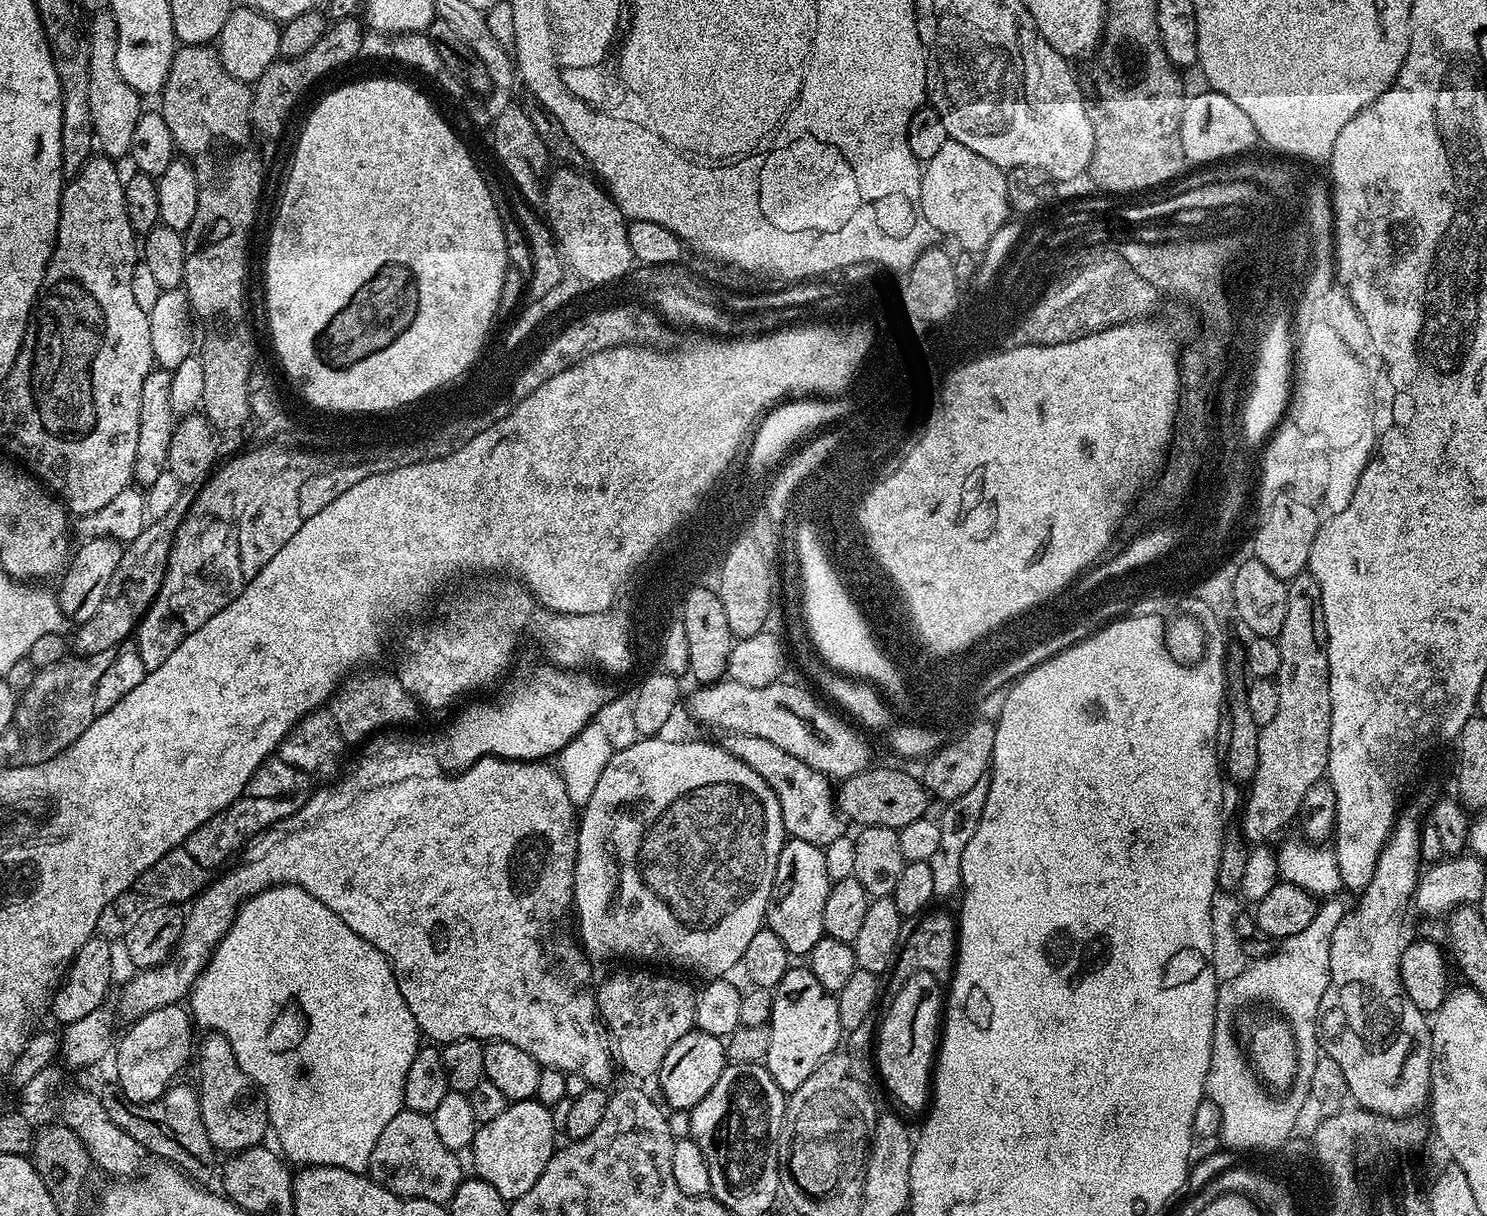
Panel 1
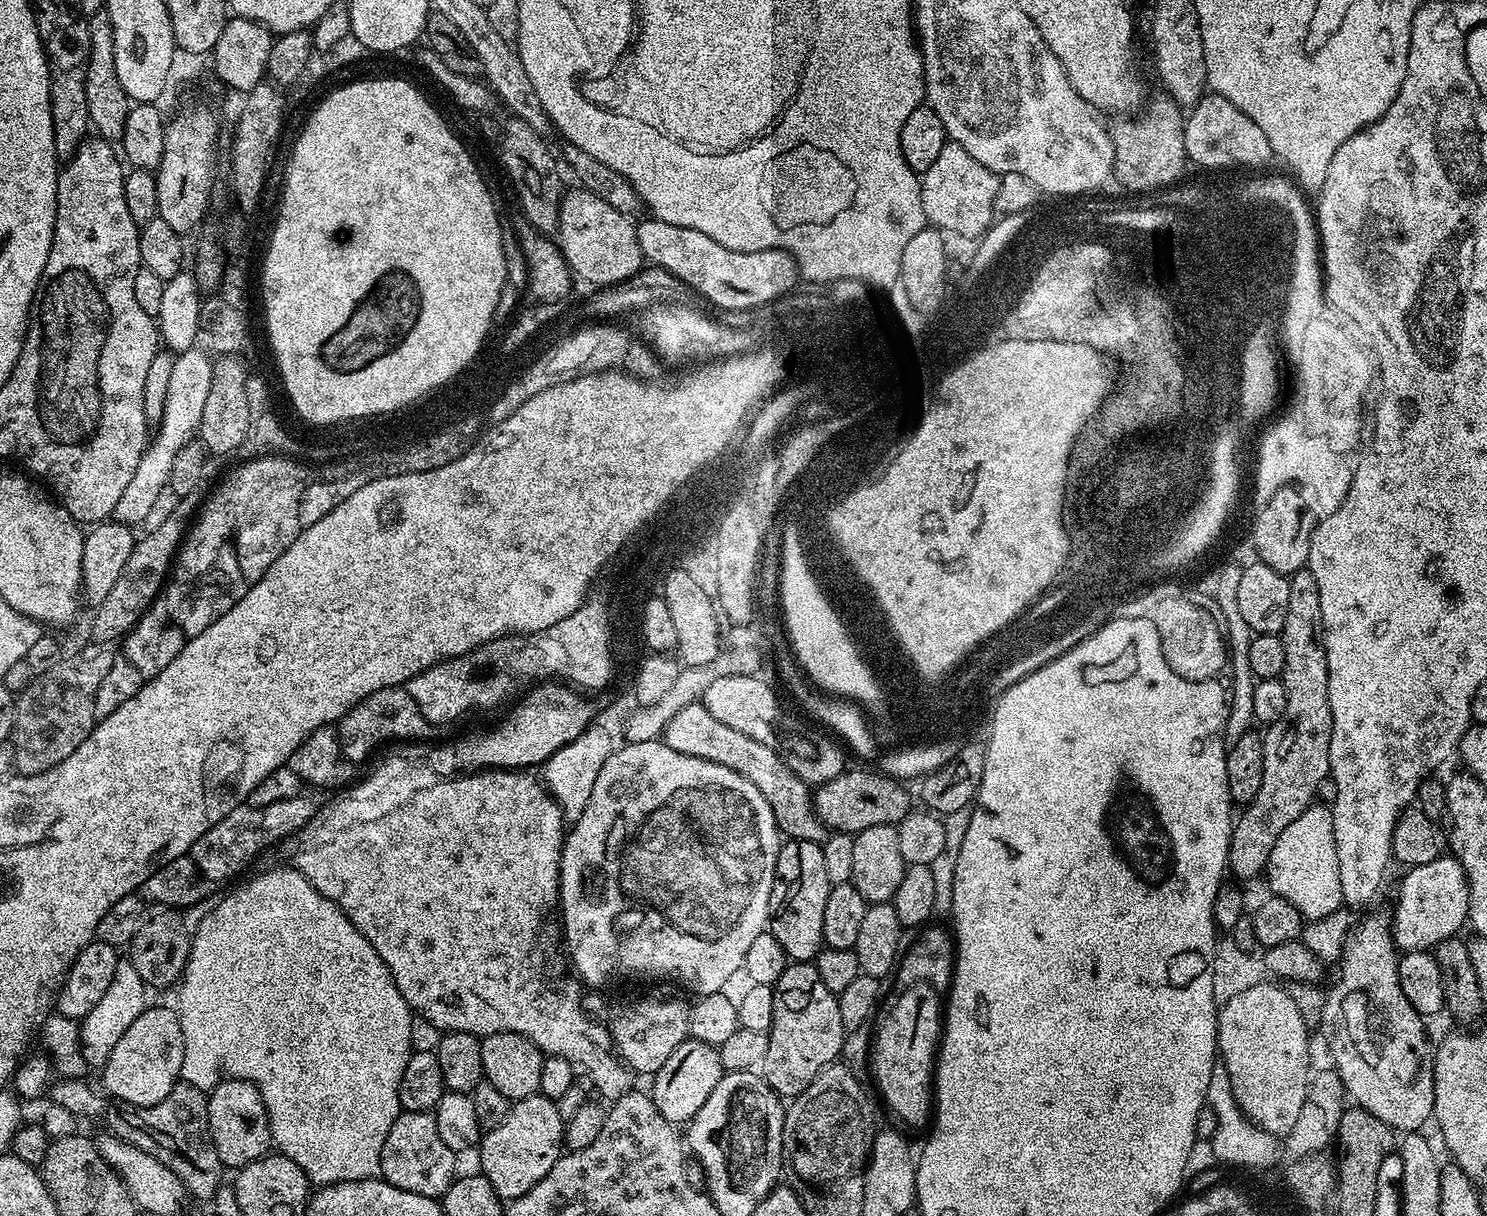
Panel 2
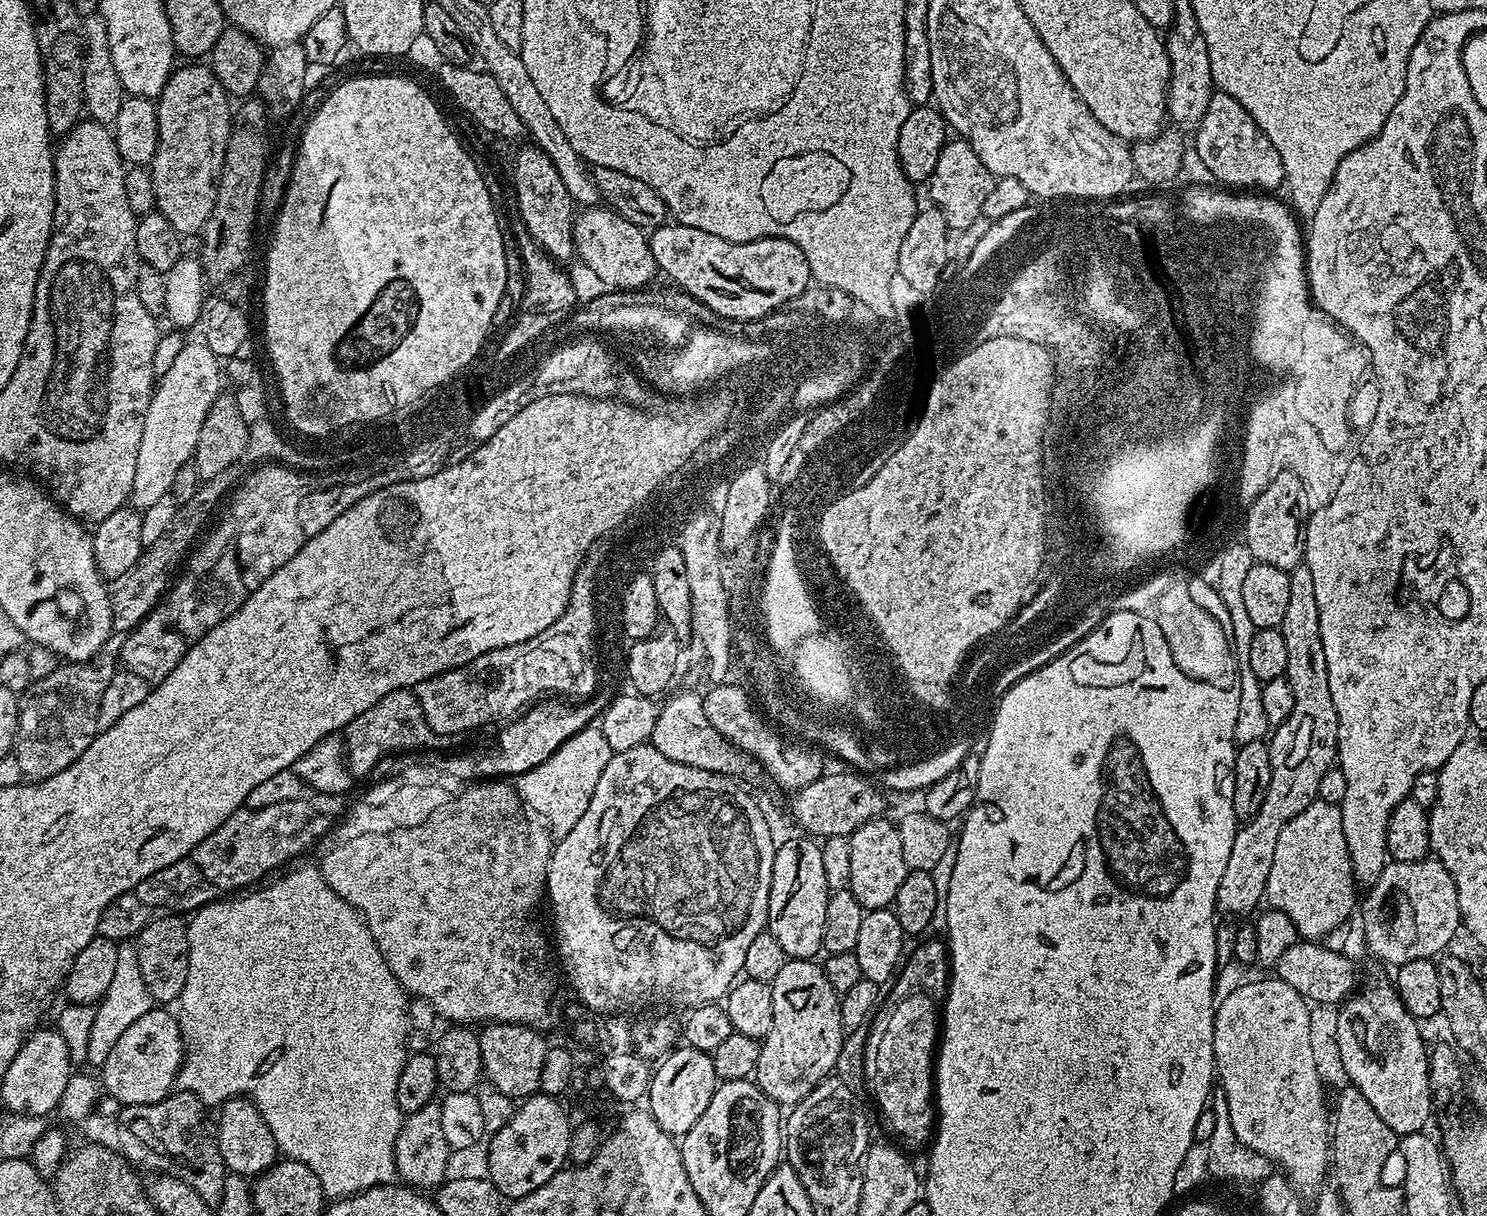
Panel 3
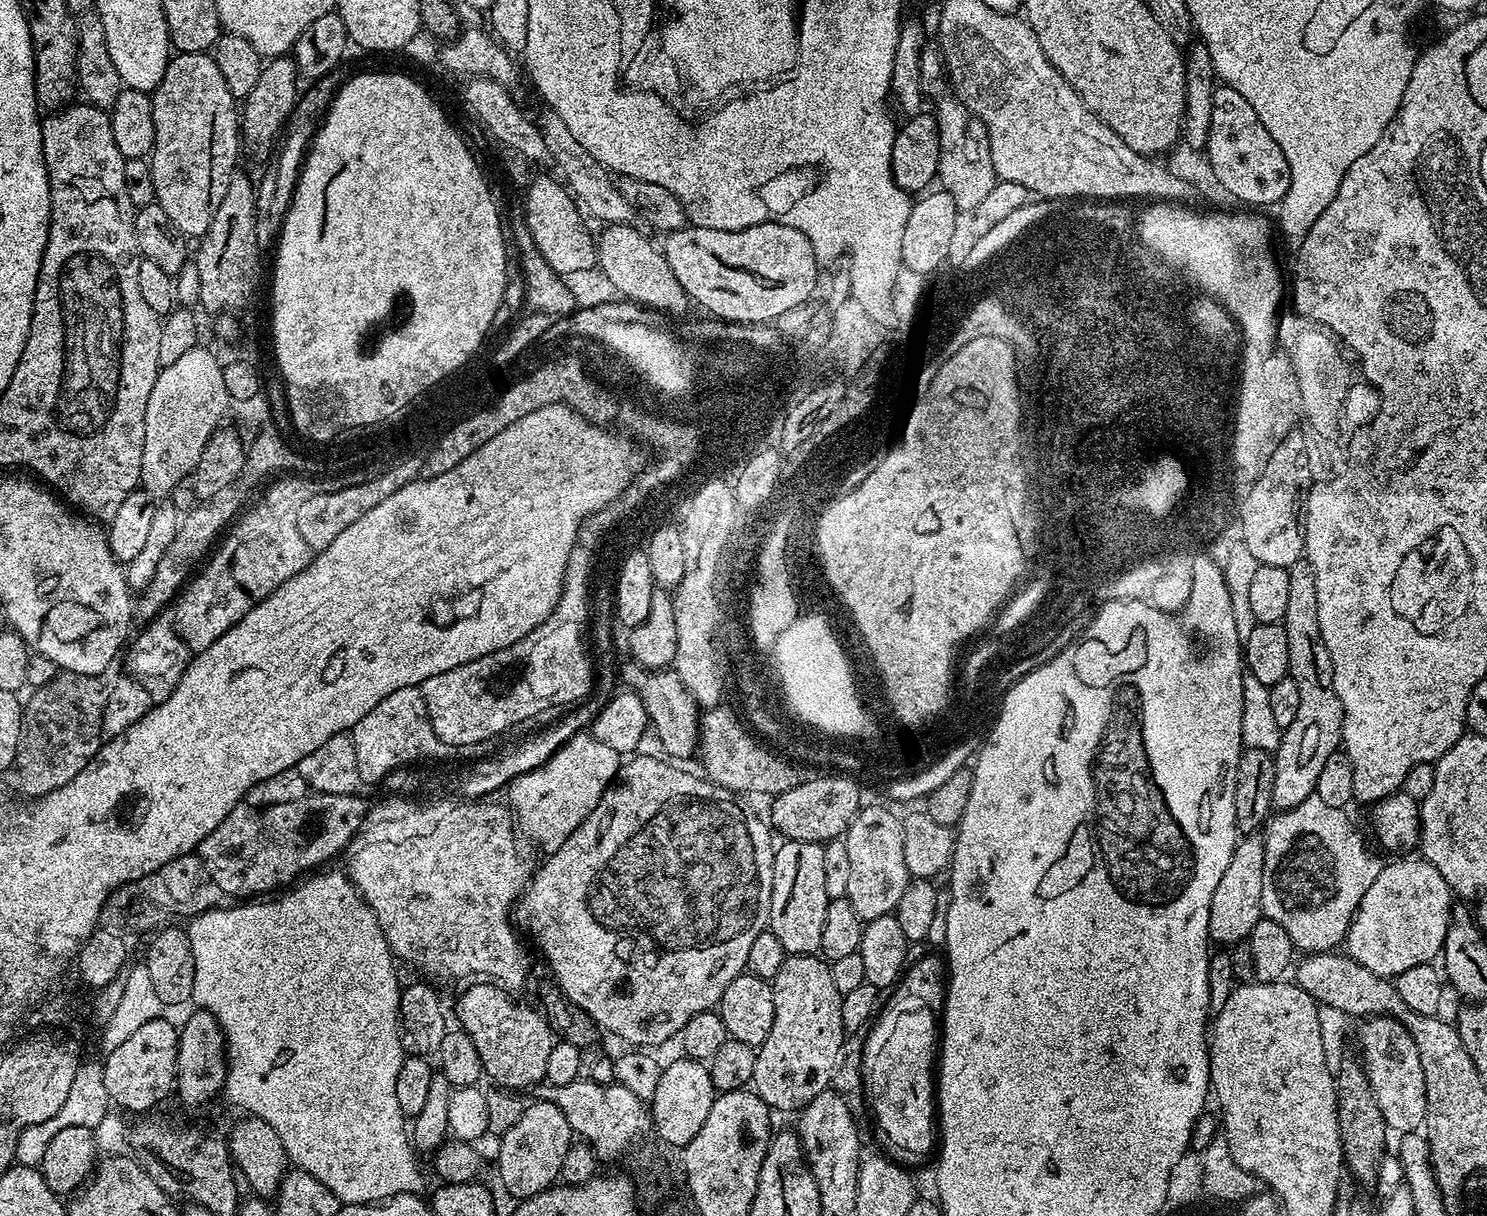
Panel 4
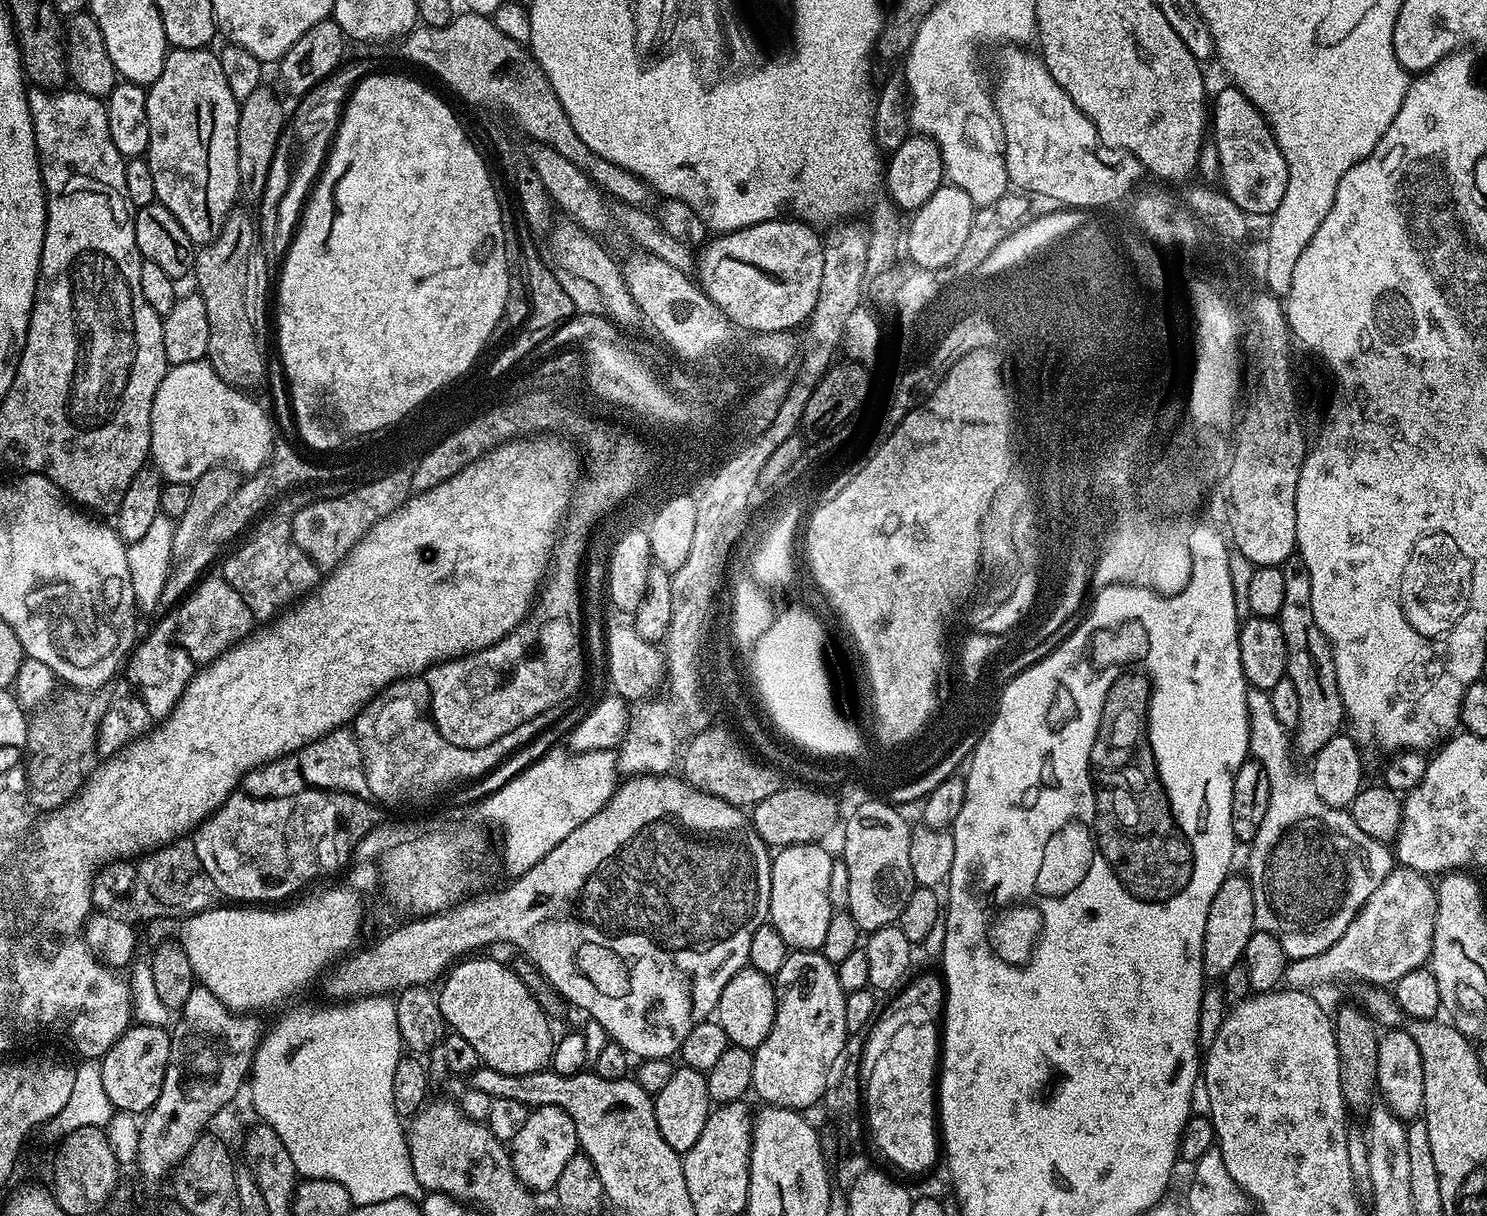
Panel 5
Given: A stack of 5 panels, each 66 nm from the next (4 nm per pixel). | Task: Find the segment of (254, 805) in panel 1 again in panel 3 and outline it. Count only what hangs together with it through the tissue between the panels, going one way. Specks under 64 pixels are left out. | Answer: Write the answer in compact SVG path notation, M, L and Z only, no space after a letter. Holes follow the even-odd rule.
M312 794L265 809L239 808L192 851L190 859L219 890L244 888L262 879L267 872L282 867L287 860L302 855L304 848L312 843L313 847L321 837L330 833L342 816L342 808L340 810L336 802L335 795Z

